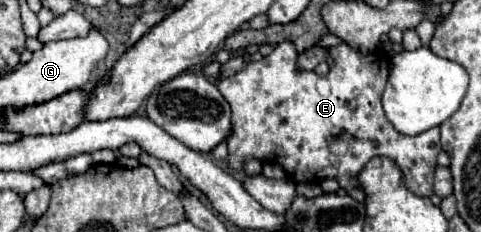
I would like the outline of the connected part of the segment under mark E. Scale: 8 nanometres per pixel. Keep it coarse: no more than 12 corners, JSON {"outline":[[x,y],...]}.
{"outline":[[293,42],[217,84],[229,166],[333,178],[363,202],[371,158],[431,196],[439,128],[403,136],[381,96],[389,56]]}

